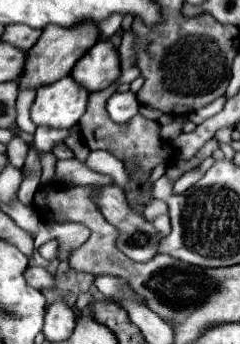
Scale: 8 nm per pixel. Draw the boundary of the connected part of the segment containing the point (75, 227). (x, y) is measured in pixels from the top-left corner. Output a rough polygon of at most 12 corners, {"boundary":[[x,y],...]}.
{"boundary":[[41,223],[34,248],[59,241],[59,259],[85,243],[89,229],[79,223]]}

